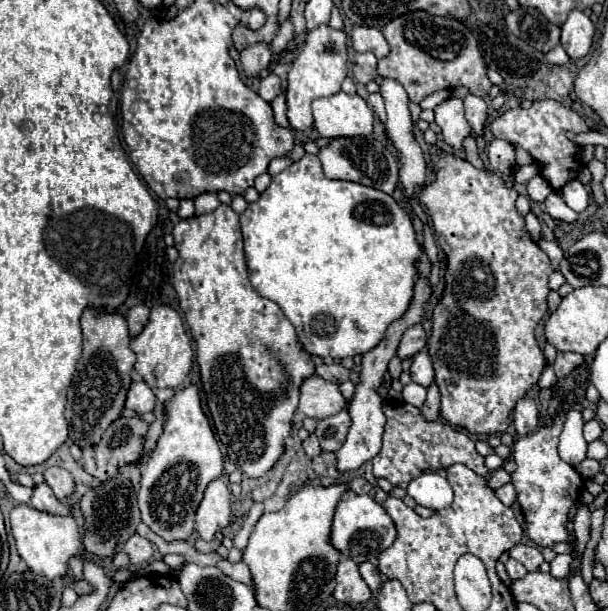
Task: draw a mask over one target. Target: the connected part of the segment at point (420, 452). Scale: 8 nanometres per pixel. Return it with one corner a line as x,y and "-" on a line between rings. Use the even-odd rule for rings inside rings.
387,402
383,406
383,410
387,416
387,422
383,433
381,451
372,459
375,478
385,478
393,486
405,488
421,472
441,470
441,468
447,468
455,462
465,464
467,468
471,468
479,476
489,474
489,470
485,466
485,458
475,450
475,442
467,434
455,430
449,424
443,424
441,420
435,420
435,422
423,420
419,408
405,404
405,402
395,404
395,406

